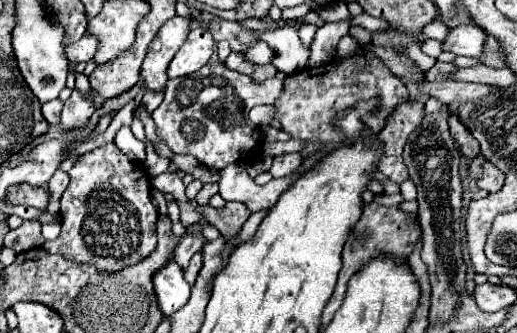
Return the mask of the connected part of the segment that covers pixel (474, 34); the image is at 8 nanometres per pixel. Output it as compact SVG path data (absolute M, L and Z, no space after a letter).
M455 26L449 30L447 38L443 40L443 50L455 56L469 56L479 58L483 52L487 34L479 26Z

